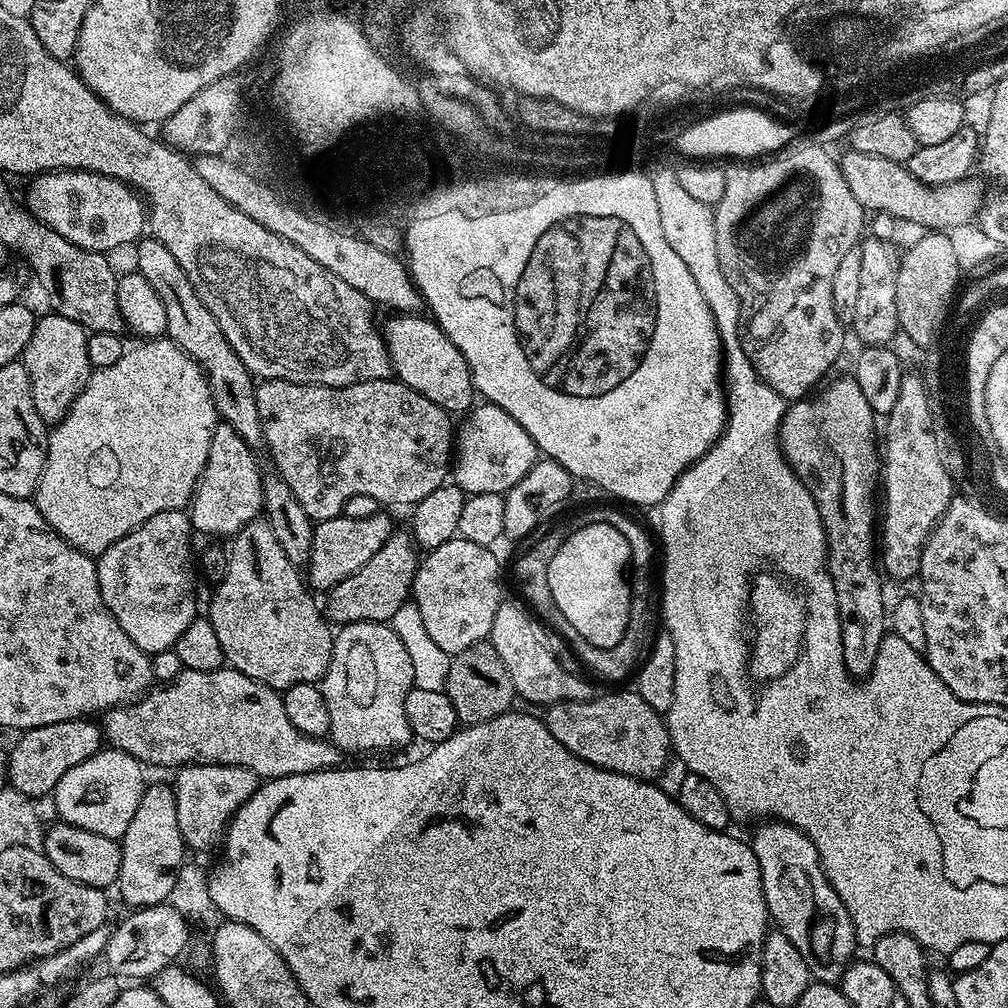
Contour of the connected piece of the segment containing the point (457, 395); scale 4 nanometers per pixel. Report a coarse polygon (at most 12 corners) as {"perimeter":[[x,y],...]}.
{"perimeter":[[392,314],[395,379],[449,414],[474,404],[470,366],[427,315]]}

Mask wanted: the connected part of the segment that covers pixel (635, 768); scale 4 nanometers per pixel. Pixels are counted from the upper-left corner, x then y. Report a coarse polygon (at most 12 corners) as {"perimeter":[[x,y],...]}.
{"perimeter":[[635,690],[547,705],[578,758],[655,781],[672,752]]}

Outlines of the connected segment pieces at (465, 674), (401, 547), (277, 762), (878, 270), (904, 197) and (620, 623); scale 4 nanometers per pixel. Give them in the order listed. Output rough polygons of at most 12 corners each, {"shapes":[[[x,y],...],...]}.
{"shapes":[[[488,640],[451,657],[443,691],[464,726],[517,699]],[[393,531],[330,590],[340,626],[391,621],[411,597],[417,545]],[[185,668],[102,716],[156,768],[264,780],[342,764],[284,697],[238,669]],[[869,235],[850,328],[865,345],[901,331],[896,269],[901,253]],[[845,152],[838,163],[869,213],[921,230],[977,219],[972,178],[927,186],[899,159]],[[605,520],[557,543],[548,585],[594,648],[618,646],[632,551]]]}

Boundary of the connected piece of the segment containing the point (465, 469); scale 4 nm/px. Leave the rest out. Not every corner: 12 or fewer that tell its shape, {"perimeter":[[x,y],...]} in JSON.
{"perimeter":[[475,405],[456,432],[452,480],[506,494],[540,451],[500,407]]}

